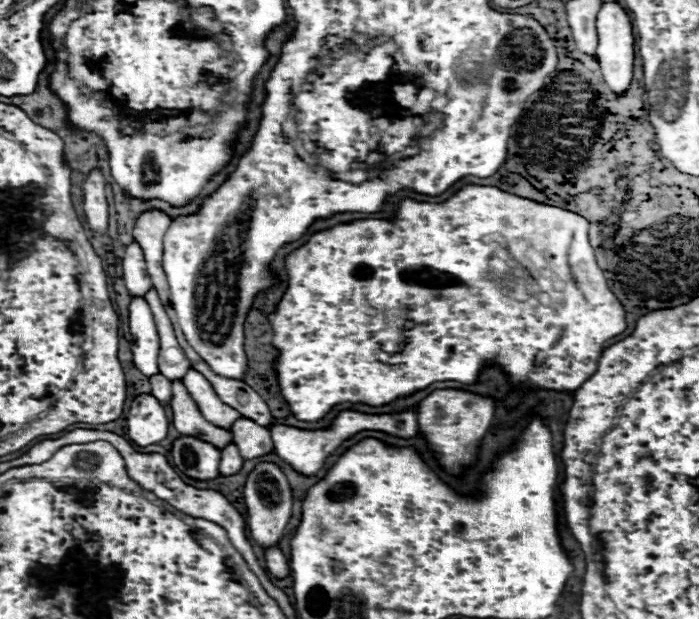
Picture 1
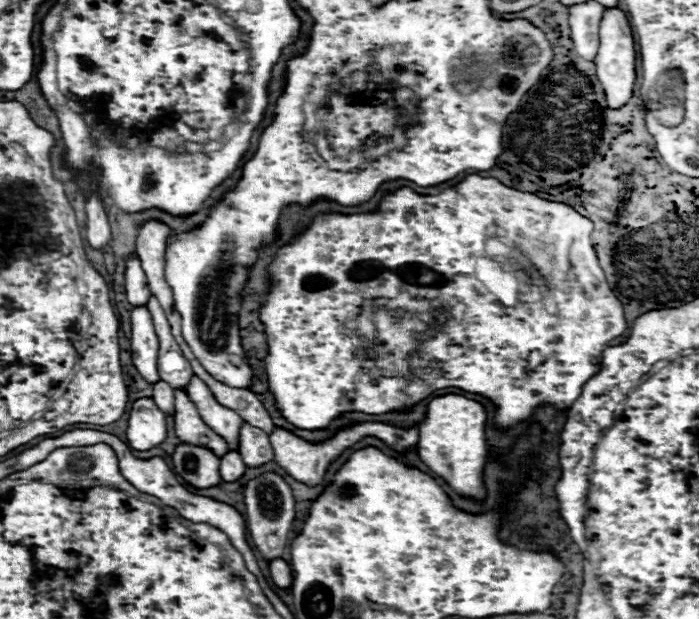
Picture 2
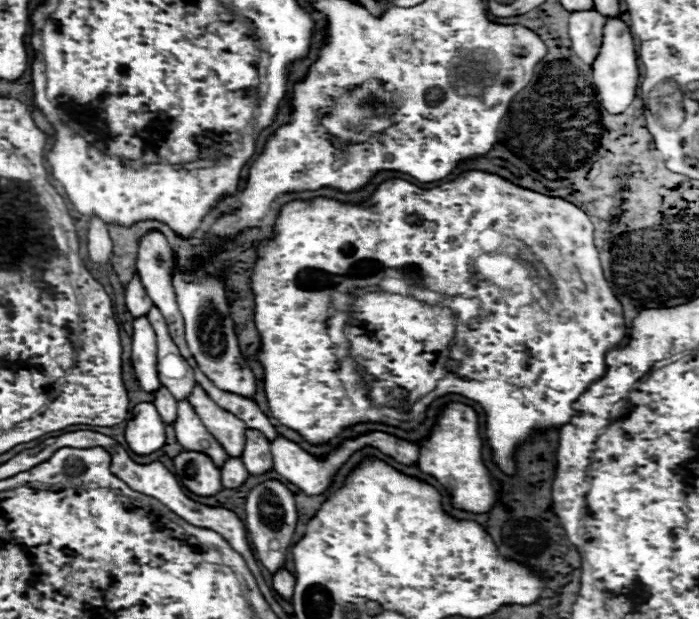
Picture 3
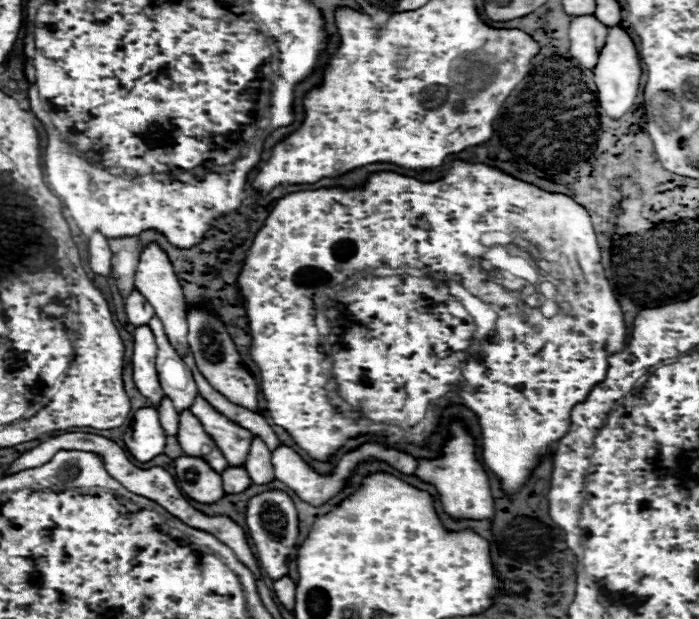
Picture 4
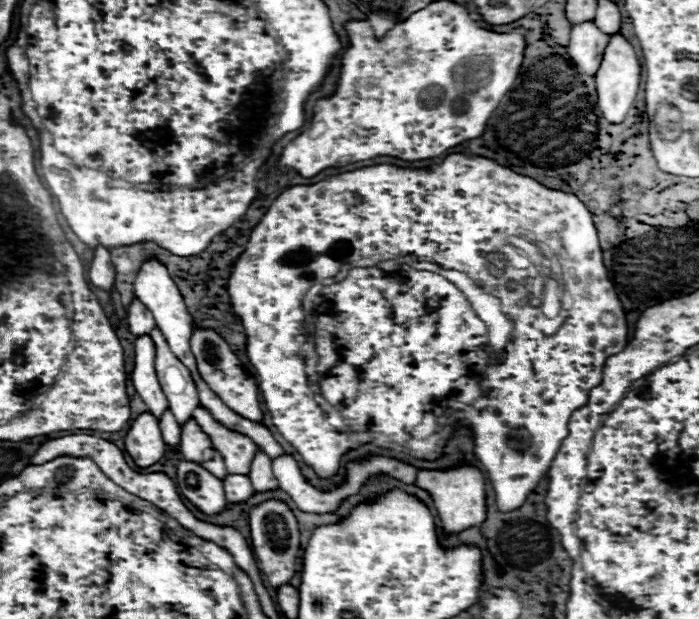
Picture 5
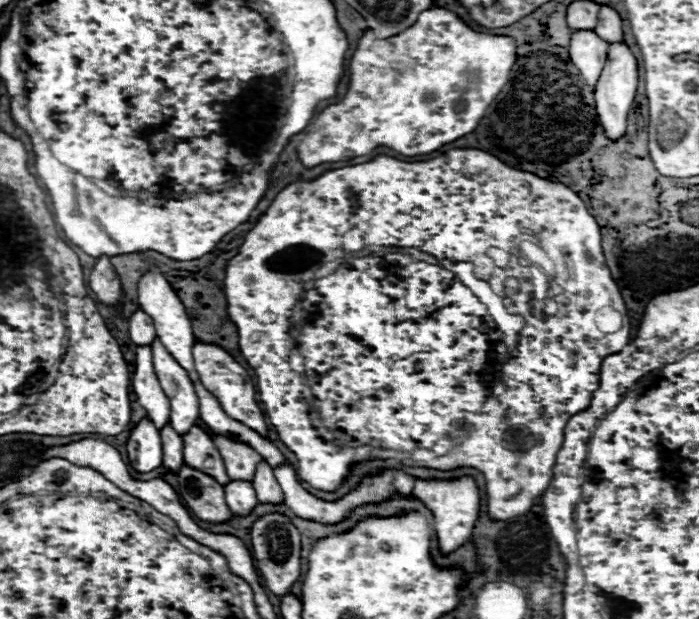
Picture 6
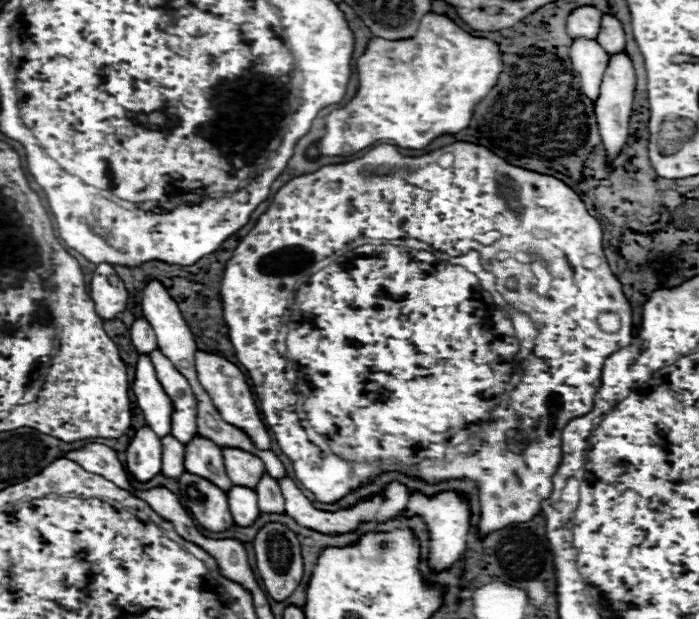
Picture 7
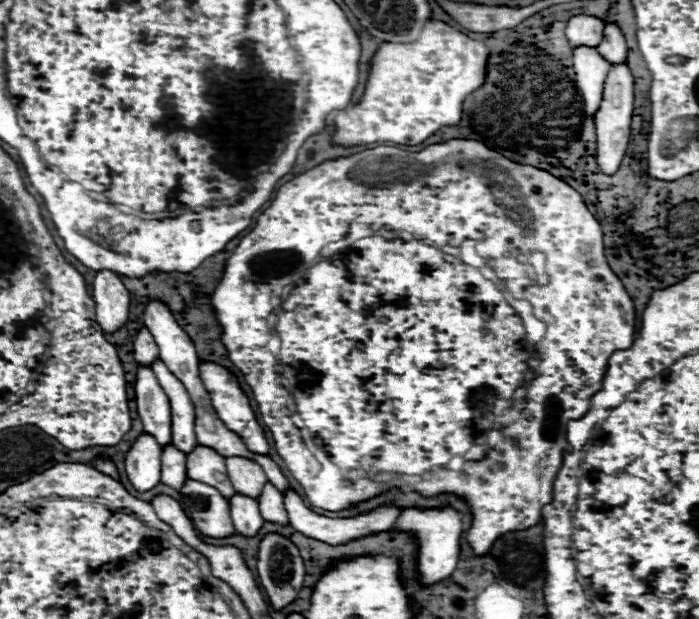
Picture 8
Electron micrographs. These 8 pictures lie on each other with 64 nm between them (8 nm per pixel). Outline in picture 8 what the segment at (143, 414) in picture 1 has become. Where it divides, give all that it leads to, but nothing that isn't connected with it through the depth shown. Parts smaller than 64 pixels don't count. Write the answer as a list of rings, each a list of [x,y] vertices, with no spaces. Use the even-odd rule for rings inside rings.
[[[142,434],[126,456],[126,474],[138,492],[148,492],[160,482],[160,446],[152,436]]]

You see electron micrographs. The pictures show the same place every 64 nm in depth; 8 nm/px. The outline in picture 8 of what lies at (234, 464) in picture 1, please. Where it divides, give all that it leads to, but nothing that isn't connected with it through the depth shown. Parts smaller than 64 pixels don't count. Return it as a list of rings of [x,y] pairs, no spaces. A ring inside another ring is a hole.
[[[240,494],[232,496],[230,512],[232,512],[234,530],[242,536],[256,536],[264,524],[264,518],[260,516],[258,510],[258,502],[248,496],[240,496]]]

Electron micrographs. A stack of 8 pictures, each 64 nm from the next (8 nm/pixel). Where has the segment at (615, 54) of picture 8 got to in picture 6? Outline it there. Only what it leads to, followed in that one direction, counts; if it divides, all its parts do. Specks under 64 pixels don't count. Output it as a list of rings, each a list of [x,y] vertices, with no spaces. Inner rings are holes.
[[[600,6],[600,16],[598,16],[598,26],[596,34],[606,40],[608,44],[618,44],[624,42],[624,32],[622,32],[622,20],[612,8]]]

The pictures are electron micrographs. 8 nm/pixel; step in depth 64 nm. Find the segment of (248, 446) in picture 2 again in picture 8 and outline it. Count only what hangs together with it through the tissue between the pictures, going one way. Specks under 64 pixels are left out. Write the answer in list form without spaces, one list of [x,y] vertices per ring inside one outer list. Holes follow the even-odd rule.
[[[270,484],[264,486],[260,502],[258,502],[258,508],[260,508],[260,514],[264,516],[266,522],[276,524],[276,526],[286,526],[288,524],[288,516],[286,516],[286,508],[284,508],[284,498]]]

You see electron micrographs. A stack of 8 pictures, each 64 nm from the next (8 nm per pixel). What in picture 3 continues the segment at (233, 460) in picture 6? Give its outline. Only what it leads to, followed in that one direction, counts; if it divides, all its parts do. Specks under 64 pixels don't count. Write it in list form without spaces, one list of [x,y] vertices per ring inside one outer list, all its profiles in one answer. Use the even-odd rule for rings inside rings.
[[[200,384],[192,390],[192,396],[188,400],[202,420],[202,424],[208,428],[208,432],[220,442],[220,446],[226,450],[230,458],[240,458],[246,446],[246,428],[242,420],[236,420],[230,412],[224,412],[222,408],[216,408],[208,396],[204,396],[204,390]]]

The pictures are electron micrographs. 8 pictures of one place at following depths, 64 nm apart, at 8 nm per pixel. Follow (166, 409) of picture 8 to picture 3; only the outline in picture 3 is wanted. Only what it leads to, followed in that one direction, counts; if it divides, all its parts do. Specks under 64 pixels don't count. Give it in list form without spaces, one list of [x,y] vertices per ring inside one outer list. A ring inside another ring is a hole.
[[[148,318],[134,320],[132,334],[132,366],[136,372],[136,380],[142,390],[154,394],[160,388],[158,372],[156,372],[156,336],[148,322]]]

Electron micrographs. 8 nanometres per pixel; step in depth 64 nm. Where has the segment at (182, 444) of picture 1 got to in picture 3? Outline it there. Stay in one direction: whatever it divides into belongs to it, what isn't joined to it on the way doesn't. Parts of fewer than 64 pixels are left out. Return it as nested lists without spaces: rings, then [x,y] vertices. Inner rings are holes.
[[[180,452],[174,456],[174,468],[180,484],[196,496],[214,496],[222,490],[220,468],[202,452]]]

